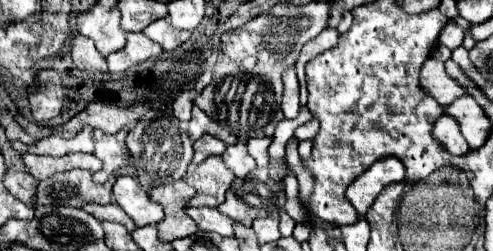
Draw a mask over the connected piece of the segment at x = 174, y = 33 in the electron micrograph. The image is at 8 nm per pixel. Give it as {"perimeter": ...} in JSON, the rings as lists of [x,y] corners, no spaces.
{"perimeter":[[[161,18],[153,24],[149,24],[145,30],[143,30],[145,36],[149,36],[151,40],[155,40],[157,44],[163,46],[163,50],[175,50],[179,44],[183,44],[185,40],[189,40],[191,32],[185,32],[185,30],[177,30],[169,24],[169,18]]]}

